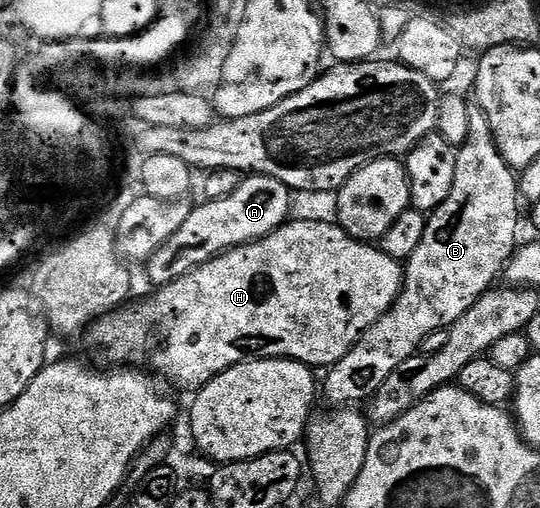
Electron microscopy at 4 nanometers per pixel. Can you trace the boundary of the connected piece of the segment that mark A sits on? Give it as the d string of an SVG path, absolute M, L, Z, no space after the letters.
M249 175L242 180L239 187L235 187L235 191L231 191L231 195L223 199L205 201L198 209L197 206L190 208L183 227L179 227L179 231L175 231L175 235L171 235L171 239L167 239L167 243L163 243L163 247L159 247L157 254L147 262L149 277L154 281L154 286L170 285L175 279L195 271L211 258L218 257L220 253L226 253L228 249L237 249L240 245L249 245L252 241L271 235L280 225L290 220L289 197L291 197L291 190L283 183L279 183L279 179Z

